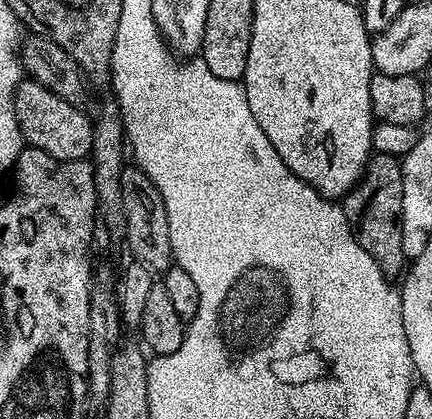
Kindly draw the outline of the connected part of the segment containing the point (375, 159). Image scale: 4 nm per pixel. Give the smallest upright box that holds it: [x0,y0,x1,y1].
[342,154,406,277]

